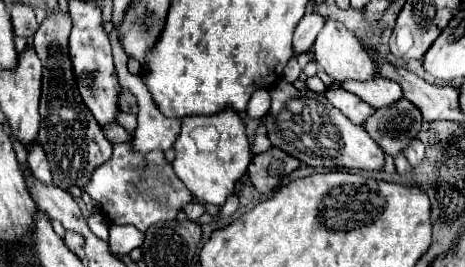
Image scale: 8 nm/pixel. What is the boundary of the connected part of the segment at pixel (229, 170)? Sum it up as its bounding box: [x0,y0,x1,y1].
[174,109,252,205]

